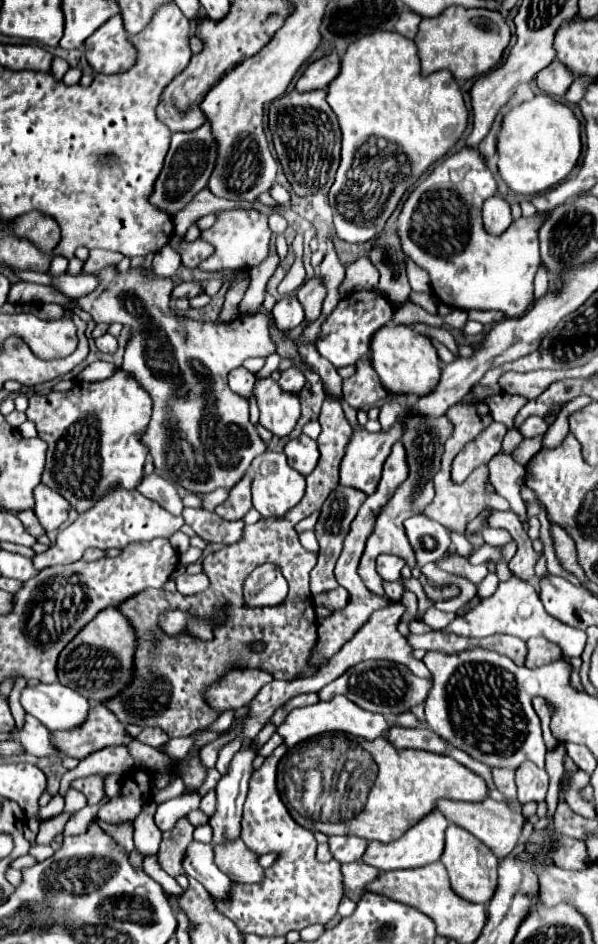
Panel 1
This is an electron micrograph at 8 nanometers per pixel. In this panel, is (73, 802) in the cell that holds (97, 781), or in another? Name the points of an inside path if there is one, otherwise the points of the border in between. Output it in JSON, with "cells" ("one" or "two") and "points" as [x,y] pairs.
{"cells":"two","points":[[70,787],[74,788],[76,791],[81,792],[82,795],[85,795],[87,805]]}

